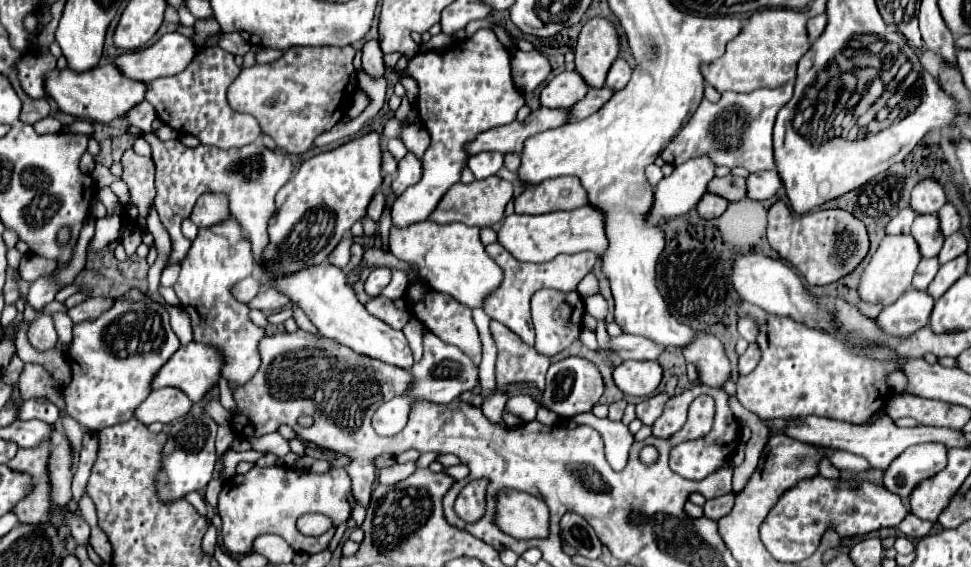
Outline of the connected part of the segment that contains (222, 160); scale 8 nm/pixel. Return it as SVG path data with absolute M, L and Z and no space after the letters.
M145 134L145 140L151 144L153 162L157 168L155 208L159 212L161 224L169 230L169 236L173 242L173 250L167 256L165 266L181 262L185 258L185 254L189 252L191 242L187 238L183 238L181 222L183 222L183 218L191 216L191 210L203 192L225 192L231 196L229 210L241 224L245 236L249 238L249 242L253 246L253 256L261 264L261 252L269 244L267 224L269 224L271 216L275 214L275 194L291 178L291 172L293 172L291 158L287 154L273 152L259 144L249 144L245 148L219 150L215 146L187 148L179 140L161 142L153 134Z

